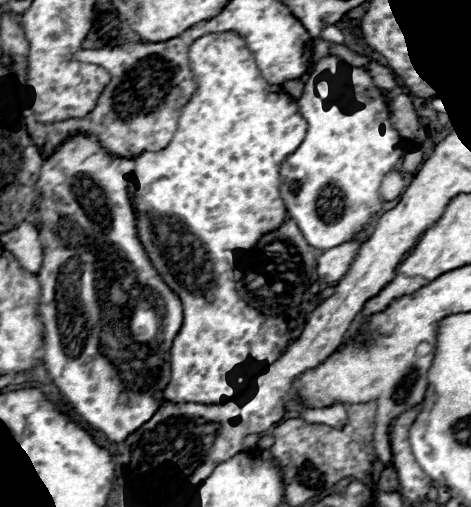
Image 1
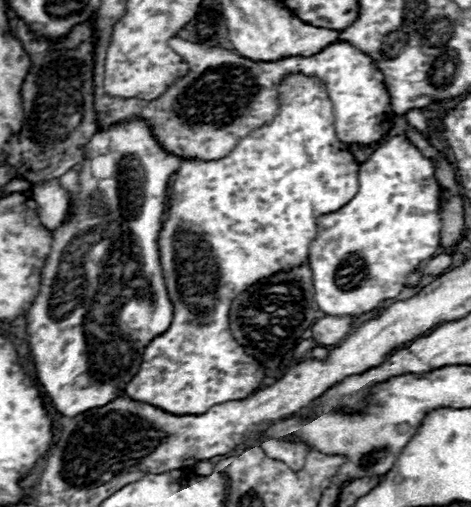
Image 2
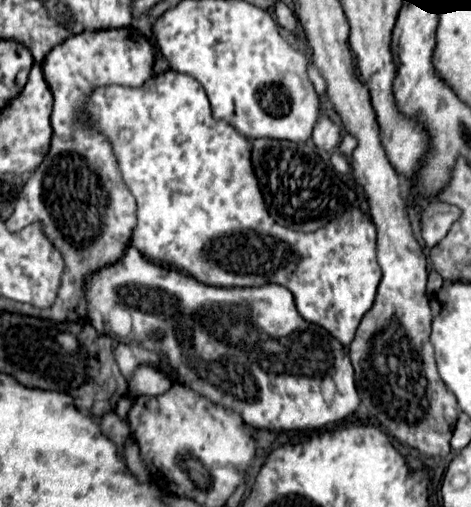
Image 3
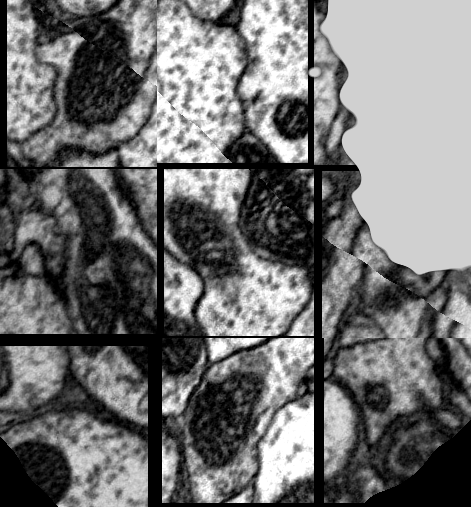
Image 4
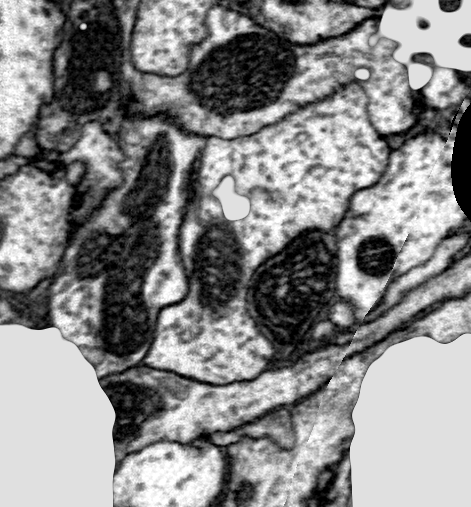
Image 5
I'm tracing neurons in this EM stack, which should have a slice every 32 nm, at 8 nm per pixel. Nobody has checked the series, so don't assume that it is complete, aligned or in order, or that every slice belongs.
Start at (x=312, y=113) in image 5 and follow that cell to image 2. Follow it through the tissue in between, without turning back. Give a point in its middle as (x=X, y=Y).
(x=232, y=222)

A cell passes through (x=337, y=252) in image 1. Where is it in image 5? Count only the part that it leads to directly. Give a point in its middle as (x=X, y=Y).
(x=341, y=315)

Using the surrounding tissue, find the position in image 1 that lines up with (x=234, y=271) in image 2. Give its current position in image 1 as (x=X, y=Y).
(x=223, y=246)

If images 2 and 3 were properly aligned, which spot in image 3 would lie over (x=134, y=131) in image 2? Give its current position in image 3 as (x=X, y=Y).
(x=90, y=284)

